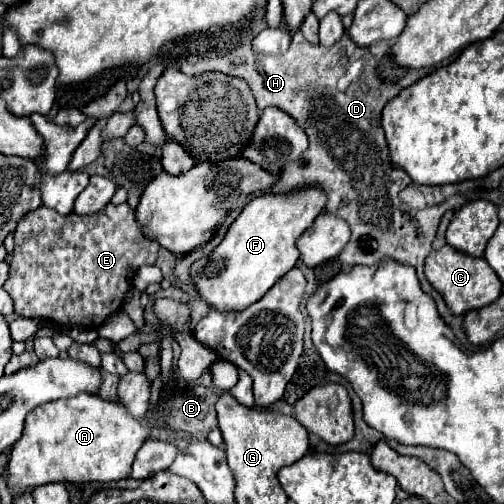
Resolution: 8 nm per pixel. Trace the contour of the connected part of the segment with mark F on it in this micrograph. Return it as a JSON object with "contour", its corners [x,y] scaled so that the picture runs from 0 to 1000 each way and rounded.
{"contour":[[[609,373],[609,377],[597,377],[593,385],[577,385],[577,389],[514,389],[514,393],[498,397],[482,413],[482,421],[470,429],[470,437],[454,448],[442,480],[411,512],[399,512],[379,528],[379,560],[391,575],[391,583],[399,587],[399,595],[407,595],[419,611],[427,611],[435,619],[474,619],[474,615],[498,607],[502,599],[510,599],[514,591],[522,591],[526,579],[558,548],[565,548],[565,540],[577,528],[589,524],[593,500],[585,492],[585,476],[637,425],[641,409],[645,409],[645,385],[633,381],[629,373]]]}

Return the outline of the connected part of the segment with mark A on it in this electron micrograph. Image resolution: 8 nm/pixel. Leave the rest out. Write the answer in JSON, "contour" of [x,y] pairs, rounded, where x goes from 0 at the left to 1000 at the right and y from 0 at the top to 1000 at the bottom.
{"contour":[[[181,782],[81,802],[54,825],[46,865],[26,881],[10,925],[22,984],[34,988],[105,956],[177,960],[252,948],[272,893],[296,865],[292,837],[300,833],[264,829],[236,798],[212,798]]]}

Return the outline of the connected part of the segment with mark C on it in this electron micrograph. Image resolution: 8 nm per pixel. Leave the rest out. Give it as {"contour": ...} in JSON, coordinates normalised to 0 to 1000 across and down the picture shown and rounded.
{"contour":[[[883,484],[871,496],[859,496],[843,516],[843,552],[855,560],[863,575],[871,575],[895,611],[899,623],[923,623],[942,611],[958,611],[974,603],[994,583],[994,556],[970,532],[962,512],[942,512],[903,496],[899,488]]]}

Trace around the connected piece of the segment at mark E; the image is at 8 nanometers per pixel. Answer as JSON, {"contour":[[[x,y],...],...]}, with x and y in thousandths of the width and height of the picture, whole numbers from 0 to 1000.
{"contour":[[[212,405],[196,425],[121,429],[109,417],[81,409],[69,421],[46,429],[30,456],[30,496],[18,524],[18,552],[6,563],[14,583],[30,599],[30,627],[109,639],[117,647],[165,647],[192,651],[244,607],[252,579],[264,567],[268,540],[288,524],[308,524],[315,508],[315,480],[296,476],[276,448],[268,421],[256,405]]]}

